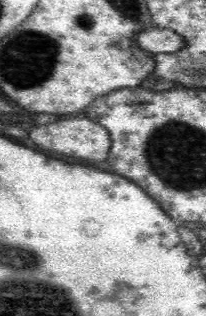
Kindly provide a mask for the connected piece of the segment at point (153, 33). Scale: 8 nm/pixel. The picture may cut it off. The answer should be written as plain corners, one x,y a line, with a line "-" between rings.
157,26
145,27
136,36
136,43
153,55
176,54
177,51
184,50
186,45
183,36
171,29

